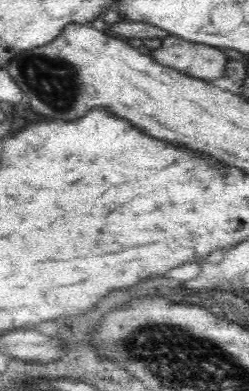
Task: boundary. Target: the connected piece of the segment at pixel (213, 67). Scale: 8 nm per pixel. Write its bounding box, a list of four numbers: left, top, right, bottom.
[150,35,228,80]

